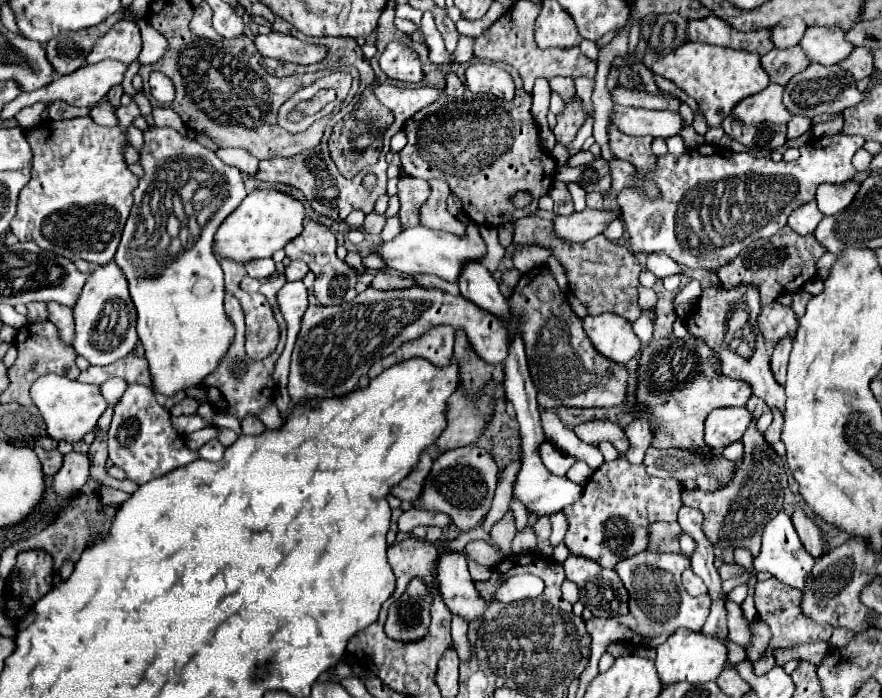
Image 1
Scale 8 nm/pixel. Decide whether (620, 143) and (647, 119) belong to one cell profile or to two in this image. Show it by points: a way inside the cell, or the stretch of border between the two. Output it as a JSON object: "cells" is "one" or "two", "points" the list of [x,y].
{"cells":"two","points":[[611,123],[615,124],[618,127],[618,130],[621,130],[624,134],[627,134],[628,136],[638,137],[649,135],[649,137],[654,137]]}

